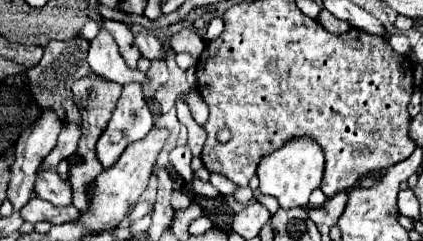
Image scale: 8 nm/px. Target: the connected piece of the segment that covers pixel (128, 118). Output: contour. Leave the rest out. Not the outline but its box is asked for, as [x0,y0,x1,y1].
[97,83,153,169]

